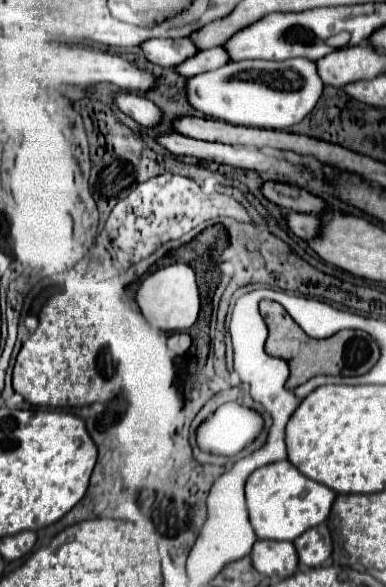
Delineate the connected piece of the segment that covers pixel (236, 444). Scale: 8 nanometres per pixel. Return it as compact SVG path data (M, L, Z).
M227 402L197 428L197 446L209 454L235 456L259 436L261 428L263 418L255 410Z

